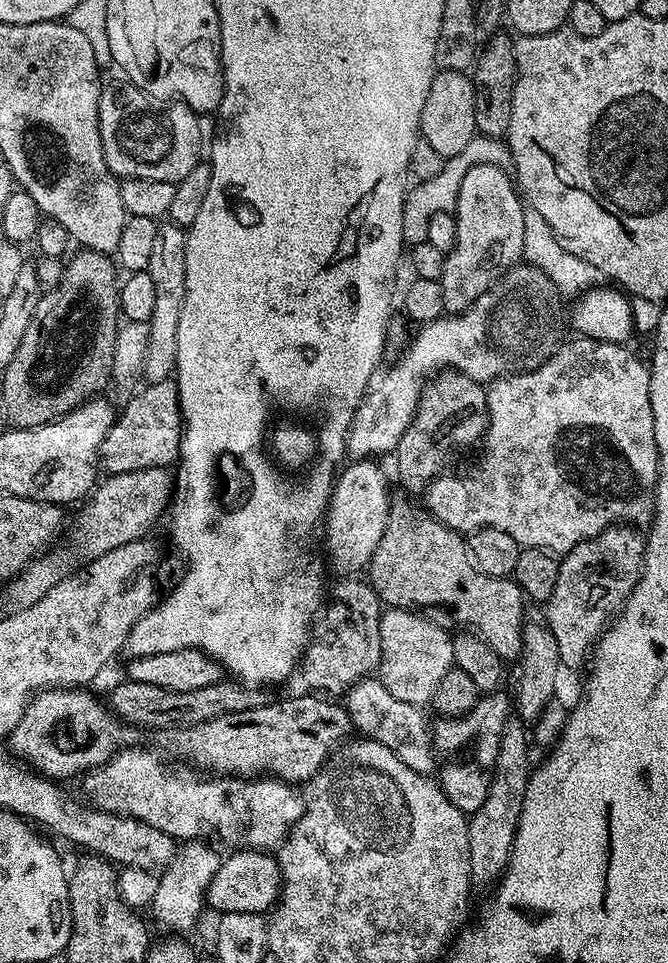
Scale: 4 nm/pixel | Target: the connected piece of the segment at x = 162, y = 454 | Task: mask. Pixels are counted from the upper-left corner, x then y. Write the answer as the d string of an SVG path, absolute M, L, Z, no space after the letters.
M167 379L160 384L149 383L144 387L148 388L142 389L124 409L119 409L112 429L100 444L98 464L103 471L105 468L108 476L137 472L143 468L168 466L177 459L182 421L173 381Z

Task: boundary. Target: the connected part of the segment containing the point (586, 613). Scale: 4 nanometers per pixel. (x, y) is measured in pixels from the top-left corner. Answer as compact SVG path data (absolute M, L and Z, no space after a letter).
M620 526L606 528L591 540L583 540L563 553L559 561L554 590L543 608L544 620L552 635L550 640L561 665L580 664L583 660L585 663L590 649L609 621L608 611L621 603L620 555L628 548L628 536L624 532L627 531Z

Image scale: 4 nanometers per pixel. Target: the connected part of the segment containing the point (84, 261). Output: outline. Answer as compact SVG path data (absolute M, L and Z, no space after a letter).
M80 250L77 253L69 264L63 265L60 284L47 289L41 295L34 310L34 318L30 318L30 326L26 326L26 334L22 334L22 343L14 353L8 369L2 373L5 412L3 415L12 428L37 428L60 419L85 400L93 399L99 393L96 391L104 383L109 383L112 375L114 342L118 327L118 288L114 283L117 279L117 269L103 252Z

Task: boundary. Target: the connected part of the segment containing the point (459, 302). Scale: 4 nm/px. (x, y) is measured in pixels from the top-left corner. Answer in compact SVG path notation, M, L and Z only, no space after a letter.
M490 162L482 164L475 164L473 168L468 168L466 174L462 178L462 182L458 186L456 191L456 202L454 205L454 227L451 229L450 235L452 235L452 249L447 249L444 257L444 265L442 266L442 274L439 278L439 286L442 290L442 302L444 303L444 312L448 314L459 314L464 311L465 308L469 308L476 299L481 296L485 290L492 287L492 284L498 277L511 265L517 258L522 244L524 242L524 220L522 218L524 212L526 213L525 205L522 203L521 197L518 195L517 189L514 187L513 181L510 179L509 173L503 172L500 168L494 168L490 165Z

